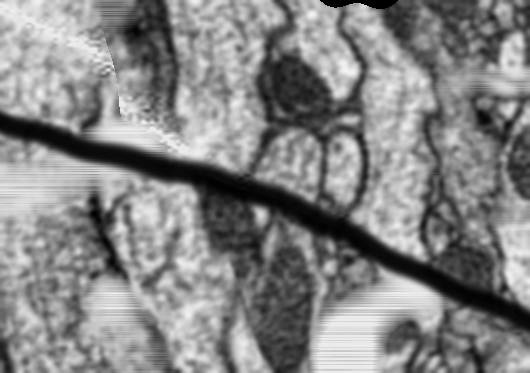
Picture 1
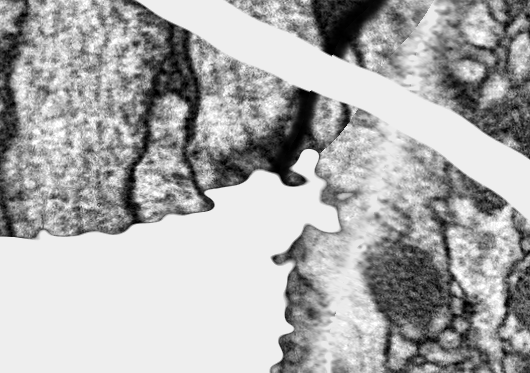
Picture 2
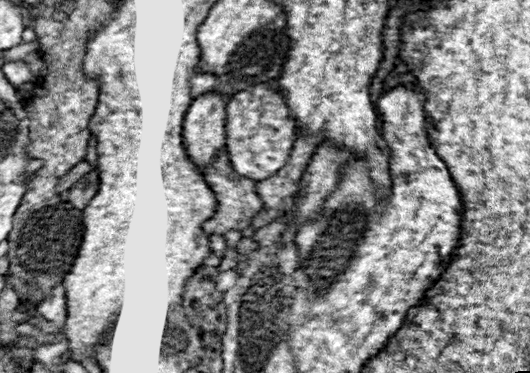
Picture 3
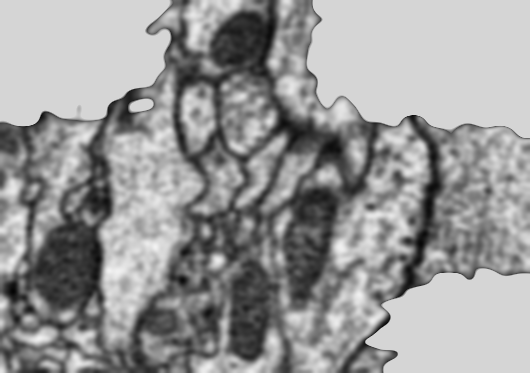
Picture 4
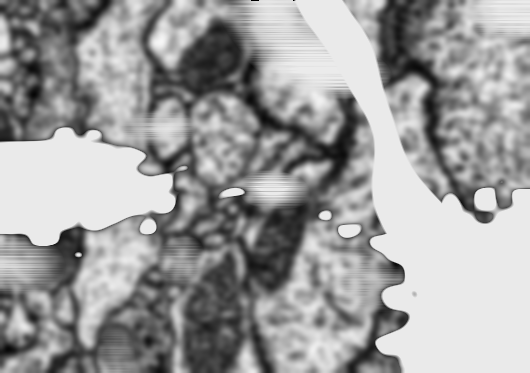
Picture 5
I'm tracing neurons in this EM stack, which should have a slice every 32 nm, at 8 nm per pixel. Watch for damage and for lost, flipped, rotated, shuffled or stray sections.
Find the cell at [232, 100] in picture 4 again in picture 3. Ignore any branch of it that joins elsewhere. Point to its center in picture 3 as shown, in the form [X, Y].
[261, 130]

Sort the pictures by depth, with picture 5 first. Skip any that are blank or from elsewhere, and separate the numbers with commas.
5, 1, 3, 2, 4

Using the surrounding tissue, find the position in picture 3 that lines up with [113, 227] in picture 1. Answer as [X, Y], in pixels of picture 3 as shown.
[434, 268]

